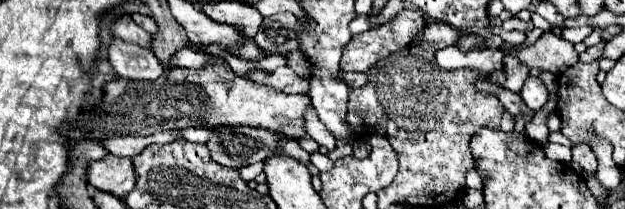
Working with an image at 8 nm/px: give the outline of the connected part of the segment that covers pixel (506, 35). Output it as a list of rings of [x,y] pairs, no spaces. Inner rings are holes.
[[[492,27],[492,33],[500,35],[508,43],[522,43],[526,39],[526,33],[520,33],[520,31],[504,31],[502,27]]]

